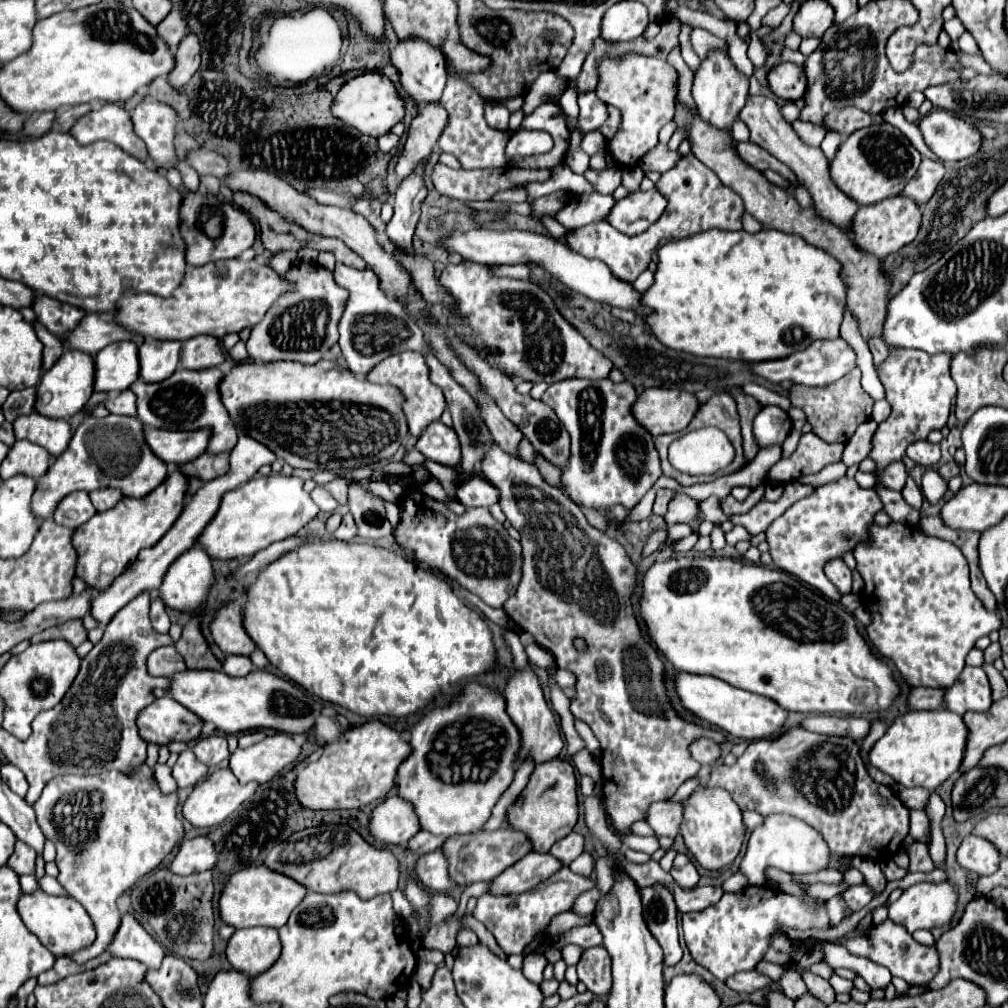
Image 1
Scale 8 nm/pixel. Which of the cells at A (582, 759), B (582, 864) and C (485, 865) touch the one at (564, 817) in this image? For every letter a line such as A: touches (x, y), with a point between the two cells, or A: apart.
A: touches (573, 766)
B: apart
C: touches (523, 834)

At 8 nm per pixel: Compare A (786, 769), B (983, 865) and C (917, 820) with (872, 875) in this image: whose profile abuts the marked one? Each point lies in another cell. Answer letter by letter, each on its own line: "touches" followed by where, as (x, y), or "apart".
A: touches (866, 857)
B: apart
C: apart

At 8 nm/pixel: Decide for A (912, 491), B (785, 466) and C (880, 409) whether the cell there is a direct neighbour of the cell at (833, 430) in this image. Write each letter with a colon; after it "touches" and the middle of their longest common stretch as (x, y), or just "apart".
A: apart
B: touches (827, 440)
C: touches (872, 409)

